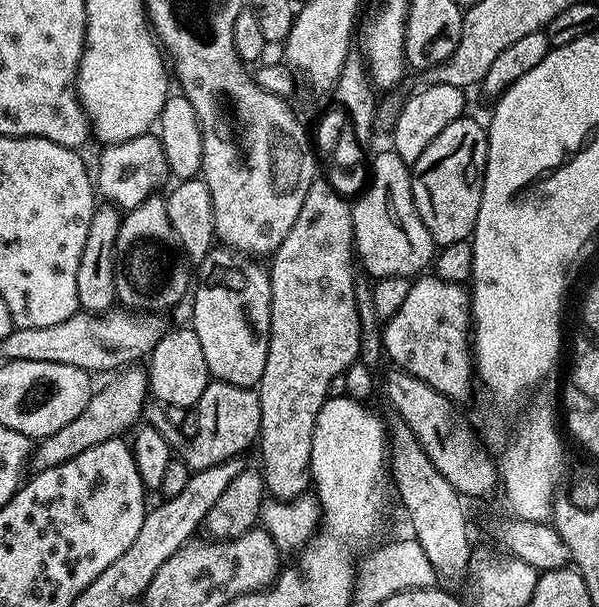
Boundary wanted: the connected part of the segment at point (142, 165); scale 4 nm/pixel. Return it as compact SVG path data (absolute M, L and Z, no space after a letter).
M148 133L127 142L108 144L101 150L97 169L95 168L95 185L98 194L120 210L131 210L152 198L156 194L155 189L169 177L161 140L156 134Z

